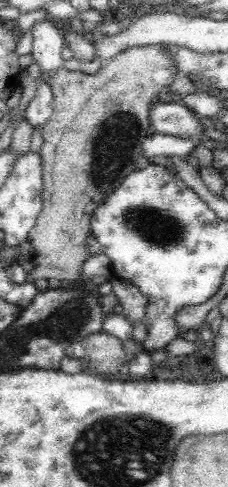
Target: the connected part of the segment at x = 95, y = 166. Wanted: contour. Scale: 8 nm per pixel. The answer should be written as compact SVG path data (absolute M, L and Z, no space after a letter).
M156 44L126 48L104 64L96 75L87 76L78 72L61 69L48 80L51 87L52 116L43 129L41 157L41 209L34 228L28 238L17 246L19 265L26 273L26 282L37 279L57 279L68 281L84 280L82 263L89 257L86 237L91 232L91 222L96 208L108 200L124 180L136 169L143 157L141 146L148 137L148 107L159 92L165 90L179 73L179 67L171 50Z

